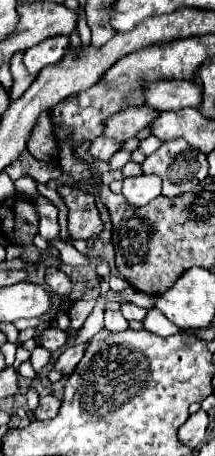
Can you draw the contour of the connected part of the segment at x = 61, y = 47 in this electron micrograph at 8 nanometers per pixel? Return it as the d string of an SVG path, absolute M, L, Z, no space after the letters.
M51 36L39 42L37 46L25 50L23 62L31 74L39 74L41 68L49 64L57 64L69 48L69 36Z

